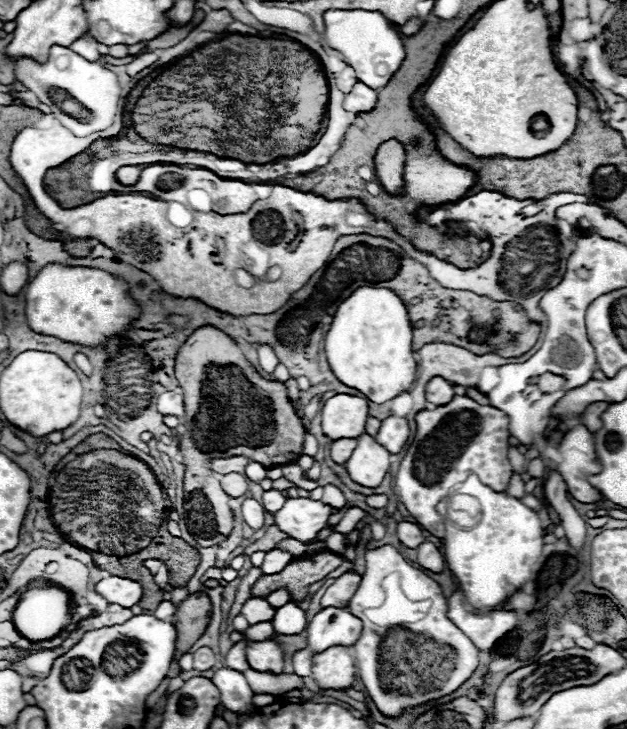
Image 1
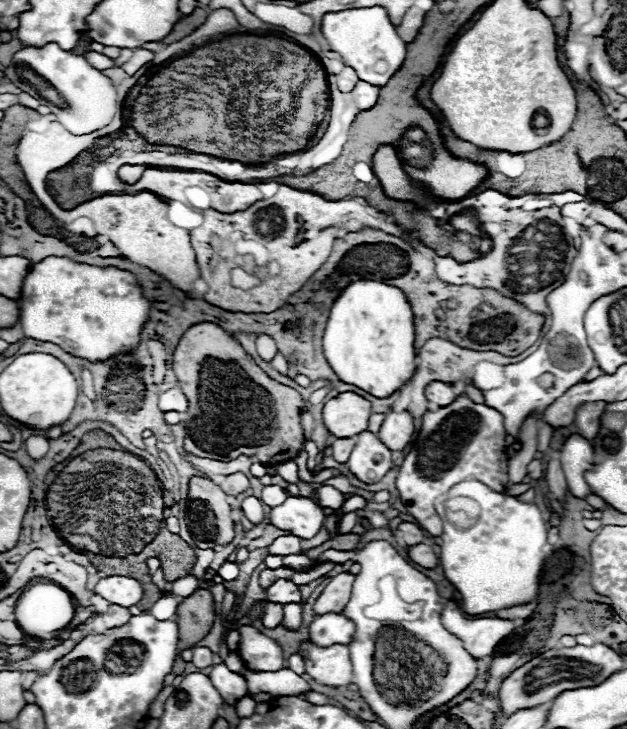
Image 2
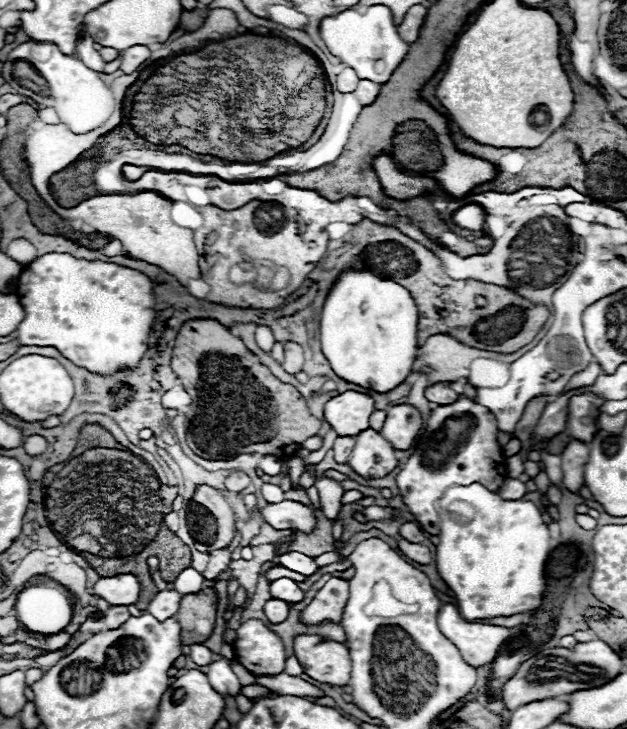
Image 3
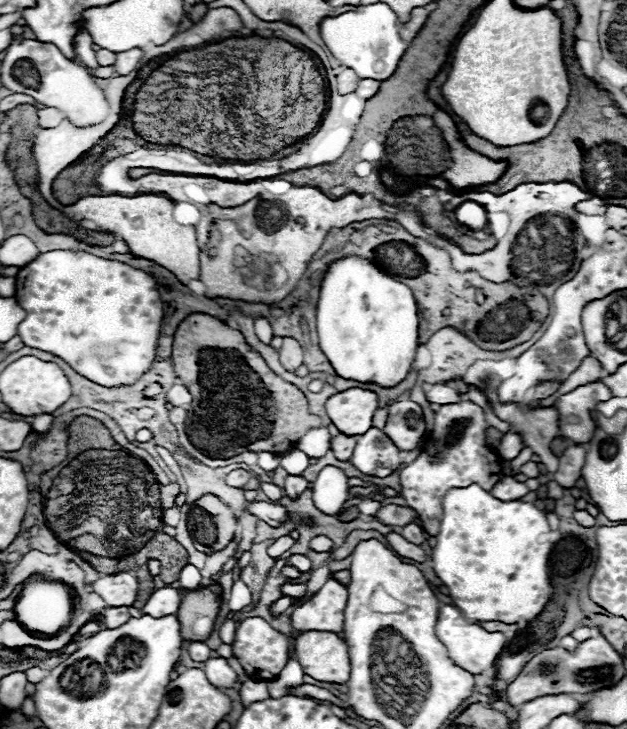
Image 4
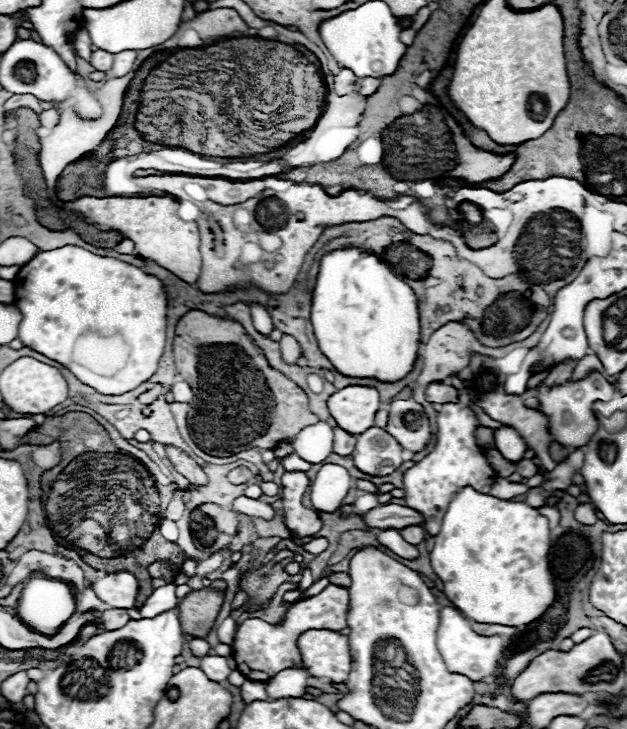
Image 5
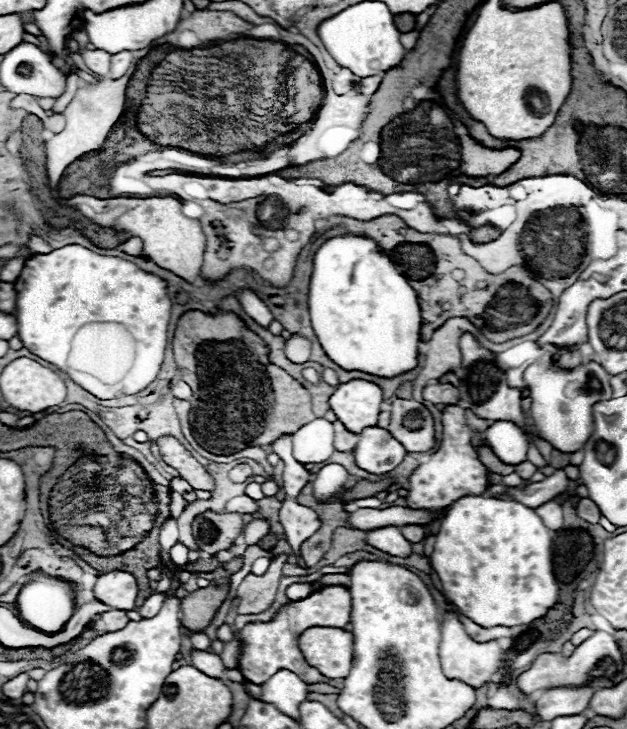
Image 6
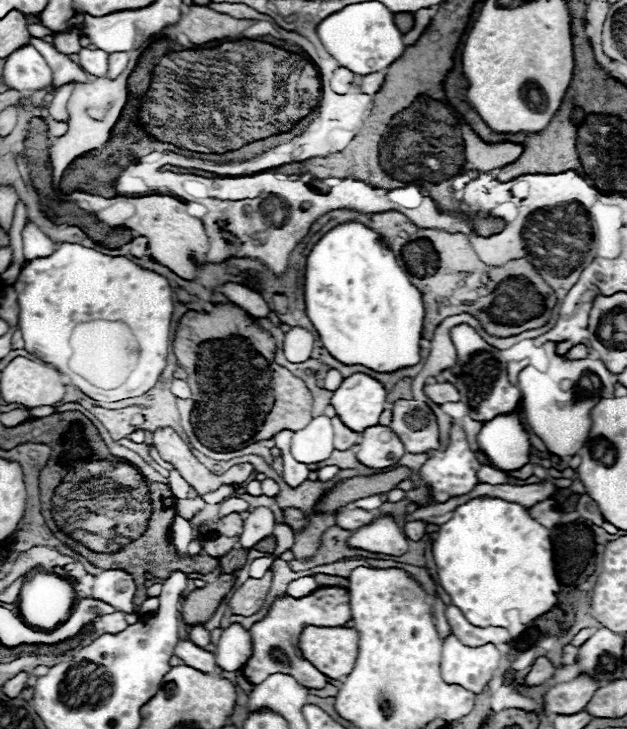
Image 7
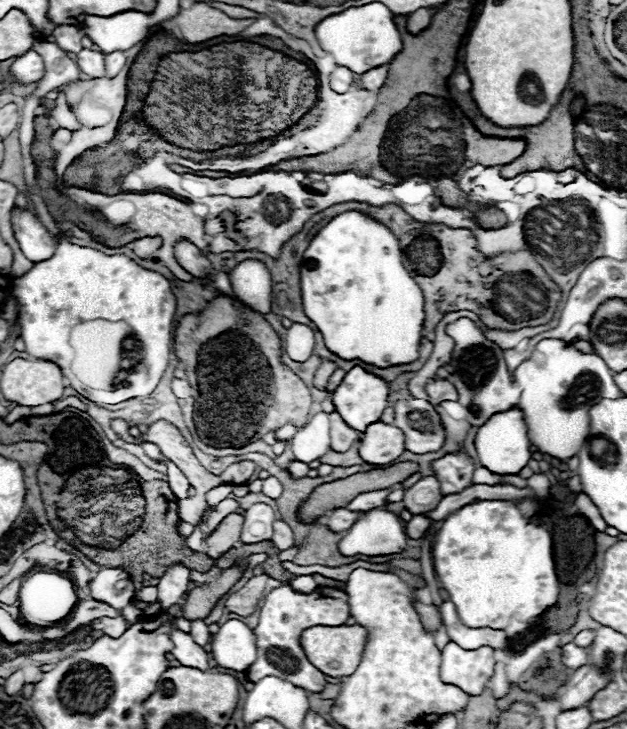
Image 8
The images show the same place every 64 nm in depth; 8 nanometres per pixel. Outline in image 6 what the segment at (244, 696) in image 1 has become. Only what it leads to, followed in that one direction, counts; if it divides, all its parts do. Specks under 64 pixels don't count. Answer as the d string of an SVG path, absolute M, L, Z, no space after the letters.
M192 650L192 662L200 672L206 672L206 676L214 676L214 678L222 678L226 672L226 666L222 662L222 658L218 654L212 652L198 652Z

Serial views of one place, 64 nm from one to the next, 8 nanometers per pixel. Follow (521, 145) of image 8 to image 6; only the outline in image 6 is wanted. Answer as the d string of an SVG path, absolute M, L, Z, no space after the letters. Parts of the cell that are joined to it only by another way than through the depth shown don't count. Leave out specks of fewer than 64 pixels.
M454 121L454 133L462 144L462 168L458 168L458 174L466 174L470 178L486 178L486 176L498 176L514 160L520 158L520 152L516 148L506 150L492 150L478 144L466 130L466 126L459 121Z

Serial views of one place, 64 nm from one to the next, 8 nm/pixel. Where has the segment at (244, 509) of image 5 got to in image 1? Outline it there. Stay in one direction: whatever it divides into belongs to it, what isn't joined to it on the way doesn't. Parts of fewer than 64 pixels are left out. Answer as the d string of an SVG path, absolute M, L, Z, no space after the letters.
M294 498L286 500L284 508L276 512L274 520L276 526L286 532L290 538L310 544L316 534L326 526L328 518L336 512L330 504L324 504L322 500L310 500L310 498Z

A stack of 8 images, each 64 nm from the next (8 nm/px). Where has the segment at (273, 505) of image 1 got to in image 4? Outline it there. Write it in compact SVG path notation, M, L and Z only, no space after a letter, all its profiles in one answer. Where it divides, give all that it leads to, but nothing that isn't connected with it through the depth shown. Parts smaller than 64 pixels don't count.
M262 482L262 484L260 484L260 488L262 488L262 492L264 492L272 502L276 502L276 500L280 500L280 498L284 496L284 490L282 490L282 488L278 488L276 484Z

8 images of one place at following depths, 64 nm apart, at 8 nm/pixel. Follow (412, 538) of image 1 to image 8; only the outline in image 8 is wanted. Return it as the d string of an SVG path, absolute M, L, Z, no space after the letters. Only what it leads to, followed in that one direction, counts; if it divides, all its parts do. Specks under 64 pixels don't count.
M412 516L412 520L406 522L404 530L406 530L406 534L408 534L410 538L418 540L418 538L422 538L422 536L426 534L426 530L430 528L430 524L432 524L432 520L426 518L426 516Z

